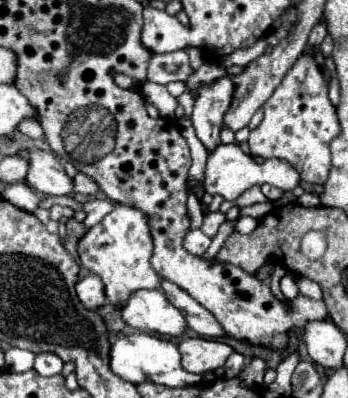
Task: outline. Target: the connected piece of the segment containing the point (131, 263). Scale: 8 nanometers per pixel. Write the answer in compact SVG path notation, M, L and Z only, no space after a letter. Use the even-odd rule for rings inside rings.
M116 205L114 211L108 213L102 223L88 229L84 239L78 243L82 265L102 279L106 297L116 309L124 307L126 299L130 299L138 289L160 289L162 279L150 265L152 249L154 243L146 215L126 205Z

